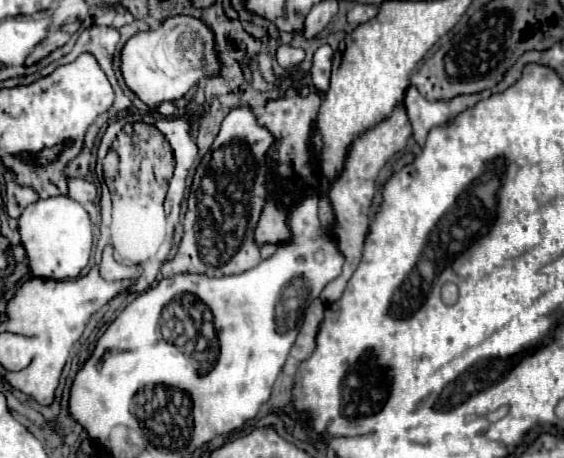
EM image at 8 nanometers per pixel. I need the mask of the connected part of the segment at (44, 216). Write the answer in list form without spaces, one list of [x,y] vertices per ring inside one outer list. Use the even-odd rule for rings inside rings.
[[[71,197],[37,199],[19,217],[19,233],[29,257],[29,267],[35,277],[43,279],[75,279],[89,263],[93,229],[89,213]]]

